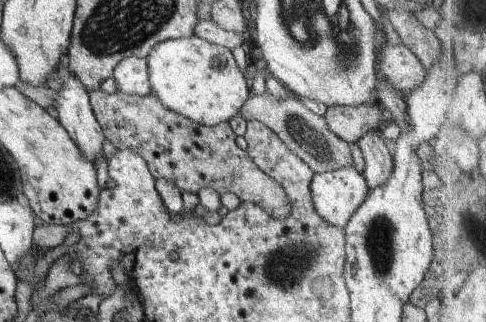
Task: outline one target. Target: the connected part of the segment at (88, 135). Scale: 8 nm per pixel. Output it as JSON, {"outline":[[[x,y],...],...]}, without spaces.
{"outline":[[[66,56],[63,58],[62,65],[60,65],[57,75],[58,79],[60,79],[60,83],[62,83],[62,89],[56,92],[53,113],[62,124],[62,127],[68,131],[68,135],[74,139],[74,143],[80,147],[80,153],[84,153],[84,155],[96,166],[96,158],[104,155],[102,145],[105,137],[98,120],[94,117],[89,91],[84,89],[84,85],[80,83],[80,79],[70,71]]]}

